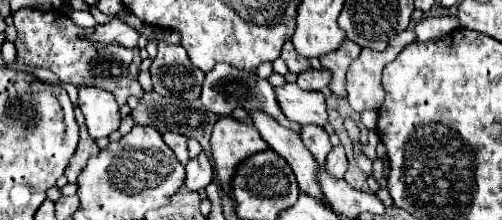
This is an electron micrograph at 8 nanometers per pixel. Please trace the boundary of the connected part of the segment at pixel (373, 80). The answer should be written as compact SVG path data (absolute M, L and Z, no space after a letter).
M404 30L402 34L396 34L382 52L362 48L360 56L350 64L346 72L348 102L356 112L378 110L382 106L385 98L381 84L382 70L404 50L404 46L408 46L414 40L416 34L412 30Z

